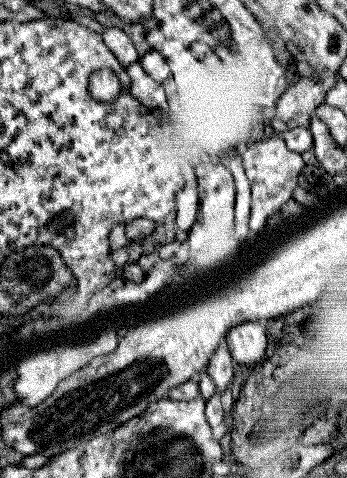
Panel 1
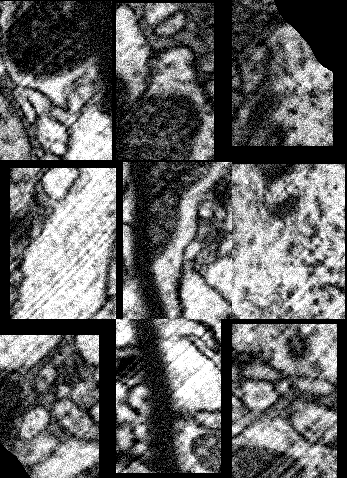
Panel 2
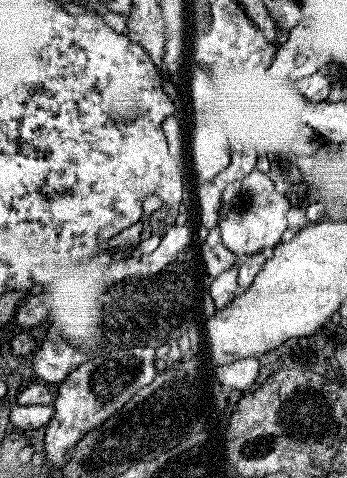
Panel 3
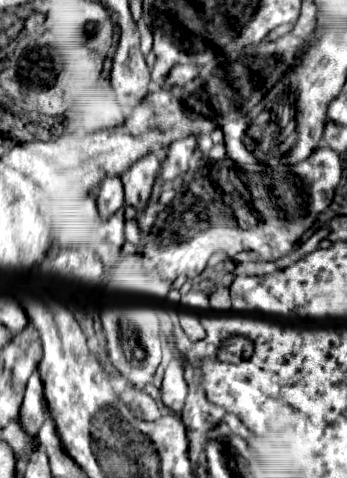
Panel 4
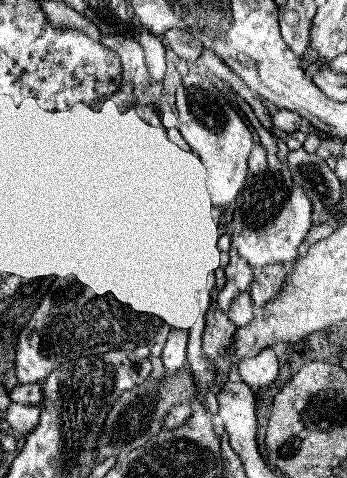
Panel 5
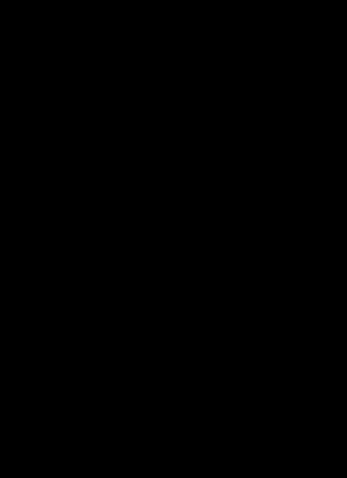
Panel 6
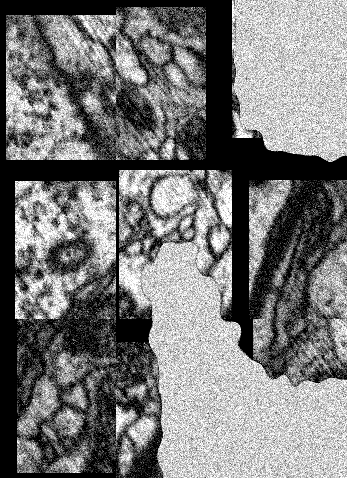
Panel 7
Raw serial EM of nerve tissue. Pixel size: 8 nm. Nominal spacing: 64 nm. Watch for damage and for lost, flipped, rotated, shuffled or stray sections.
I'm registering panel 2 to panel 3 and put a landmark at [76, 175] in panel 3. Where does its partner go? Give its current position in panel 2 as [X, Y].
[289, 232]

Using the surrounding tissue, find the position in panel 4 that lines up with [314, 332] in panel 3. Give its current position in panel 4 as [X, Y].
[22, 142]

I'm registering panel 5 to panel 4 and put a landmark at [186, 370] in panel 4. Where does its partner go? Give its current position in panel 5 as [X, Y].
[146, 81]

